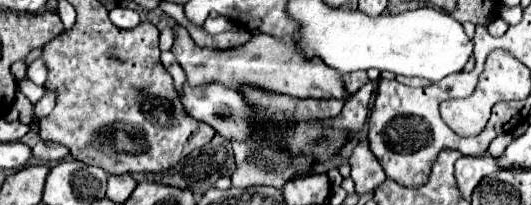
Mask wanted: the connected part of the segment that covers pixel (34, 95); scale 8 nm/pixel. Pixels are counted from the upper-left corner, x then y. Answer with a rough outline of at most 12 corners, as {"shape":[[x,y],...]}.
{"shape":[[30,80],[20,81],[19,88],[33,105],[45,93],[43,86]]}

